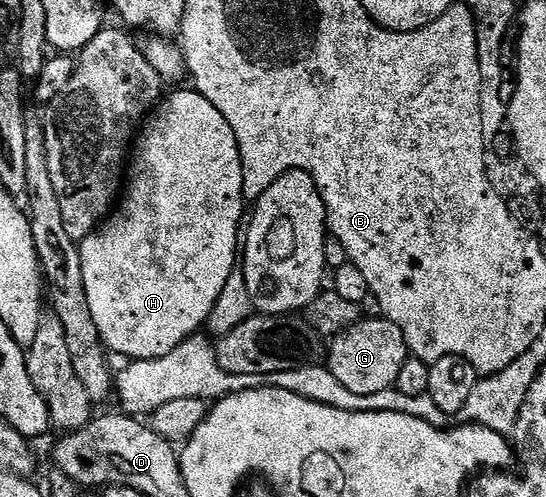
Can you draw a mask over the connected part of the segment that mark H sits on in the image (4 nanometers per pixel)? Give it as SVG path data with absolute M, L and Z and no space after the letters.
M188 88L188 90L175 90L170 94L171 91L151 111L134 139L133 149L129 154L129 169L125 174L126 190L121 201L111 211L100 229L94 230L85 241L78 243L81 276L85 276L85 296L89 296L89 308L93 312L93 320L97 323L97 332L101 332L104 347L112 355L120 354L123 360L160 358L173 352L177 344L181 344L192 334L200 333L211 314L213 304L217 304L217 296L221 296L221 288L225 288L225 280L229 280L229 276L237 268L237 259L241 254L239 221L243 218L243 205L245 205L243 165L239 155L239 145L233 136L233 128L229 128L225 116L221 116L221 112L217 112L217 108L213 108L213 104L209 104L209 100L205 100L205 96L201 96L198 90Z

